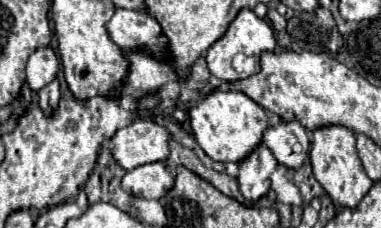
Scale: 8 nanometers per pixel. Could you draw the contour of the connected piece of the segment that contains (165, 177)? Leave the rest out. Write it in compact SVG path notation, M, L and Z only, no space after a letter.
M156 161L148 165L140 165L128 171L122 179L122 187L130 195L138 195L144 199L162 199L176 183L176 177L168 171L166 163Z

